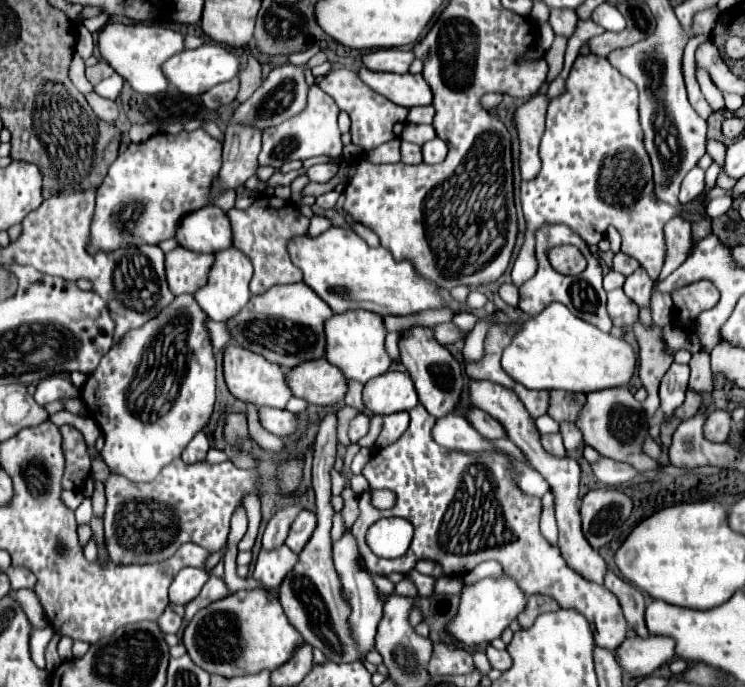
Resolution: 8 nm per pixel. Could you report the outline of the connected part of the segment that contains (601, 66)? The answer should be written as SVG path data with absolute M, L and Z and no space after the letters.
M579 55L565 81L563 95L555 97L547 109L547 125L539 145L539 157L543 167L531 181L521 183L521 209L525 215L525 241L513 265L513 283L521 285L537 271L533 233L545 223L565 223L573 227L588 245L597 245L605 239L607 227L615 227L621 235L621 251L641 263L641 267L653 279L653 267L657 267L657 235L663 235L663 227L673 217L681 216L681 208L663 203L655 197L653 171L649 155L643 147L643 129L639 123L639 91L631 79L625 79L607 59L597 55Z

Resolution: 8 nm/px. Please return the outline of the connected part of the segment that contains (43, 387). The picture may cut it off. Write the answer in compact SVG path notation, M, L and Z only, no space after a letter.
M49 377L37 385L35 401L49 403L49 401L57 401L61 397L75 397L75 395L77 395L77 389L73 387L71 381L61 379L61 377Z

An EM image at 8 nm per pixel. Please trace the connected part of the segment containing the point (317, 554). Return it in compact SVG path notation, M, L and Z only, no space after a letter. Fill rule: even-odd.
M331 413L321 421L317 439L315 439L315 455L313 455L313 491L315 491L315 503L317 503L317 527L303 547L303 551L297 555L295 567L285 575L283 583L279 585L279 601L289 617L289 621L301 631L305 643L311 647L317 647L325 653L329 661L335 663L351 663L357 661L359 655L353 647L353 639L349 639L349 627L345 627L345 615L349 615L349 607L345 607L345 599L341 599L341 585L337 583L337 573L333 571L333 559L331 559L331 519L333 519L333 507L331 507L331 479L329 469L335 463L335 437L337 417Z

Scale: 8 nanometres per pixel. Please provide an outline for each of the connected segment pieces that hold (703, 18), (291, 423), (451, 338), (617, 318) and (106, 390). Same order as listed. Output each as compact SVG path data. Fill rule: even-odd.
M707 9L707 11L699 11L693 19L693 31L695 35L709 35L715 27L715 21L717 21L717 15L719 15L719 9Z
M261 407L259 409L259 423L277 437L291 437L297 431L297 415L285 411L285 409L273 409L273 407Z
M439 323L433 327L433 335L435 339L441 343L441 345L447 345L447 343L455 343L459 339L463 339L465 335L457 335L457 331L453 331L453 323Z
M623 289L607 293L607 311L615 327L631 327L639 317L639 307L623 293Z
M193 295L175 297L169 311L163 311L157 319L145 323L145 327L129 331L117 347L111 347L97 371L93 371L81 387L81 401L85 403L89 417L99 423L105 435L101 455L113 473L121 473L133 481L155 479L161 467L177 459L193 435L209 421L215 405L215 359L203 325L205 317L207 315Z

